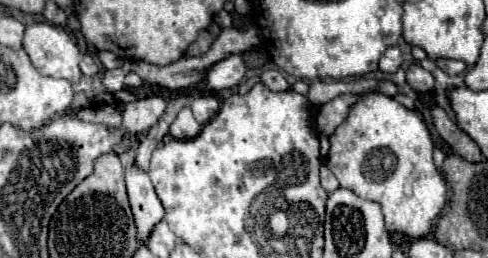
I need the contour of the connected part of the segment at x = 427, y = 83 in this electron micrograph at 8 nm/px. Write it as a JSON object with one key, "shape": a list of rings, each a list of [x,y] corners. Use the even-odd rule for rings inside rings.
{"shape":[[[411,66],[407,72],[407,84],[415,90],[415,92],[431,92],[433,90],[433,84],[435,84],[435,80],[433,80],[433,76],[427,72],[427,70],[423,70],[421,66]]]}

